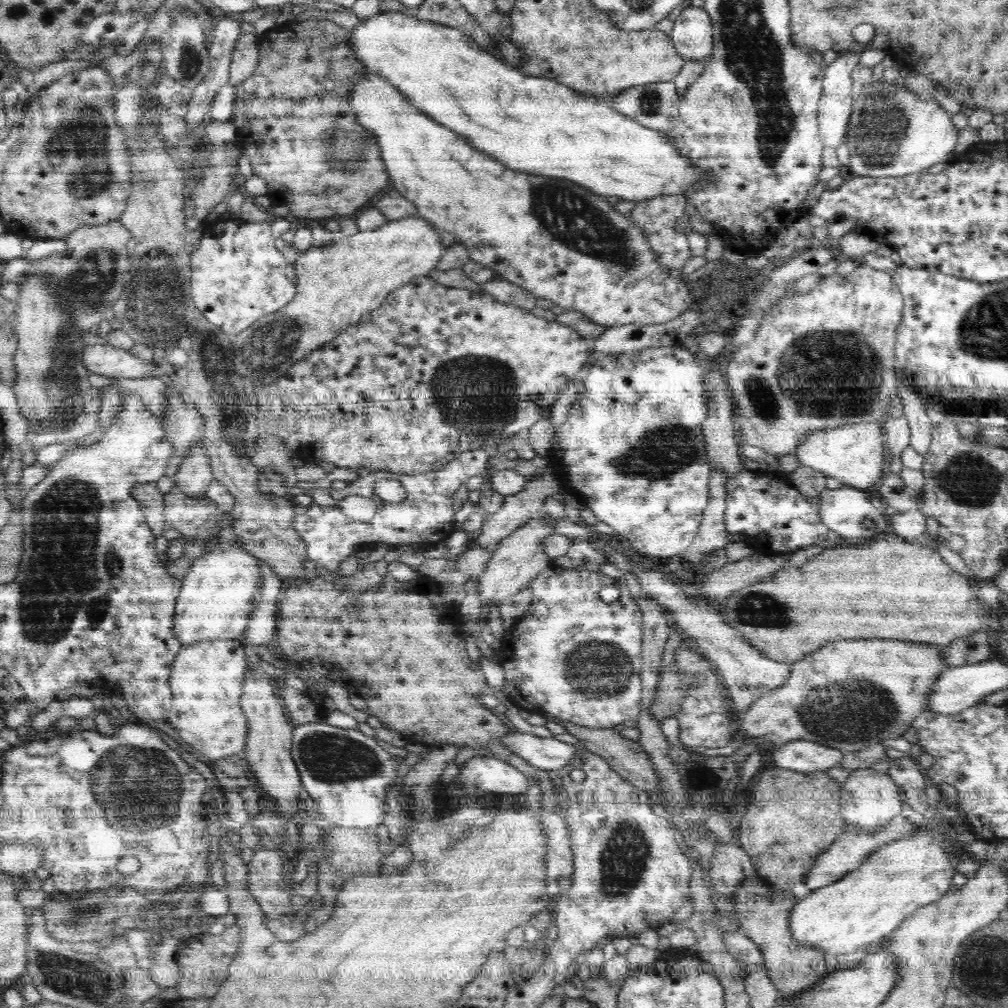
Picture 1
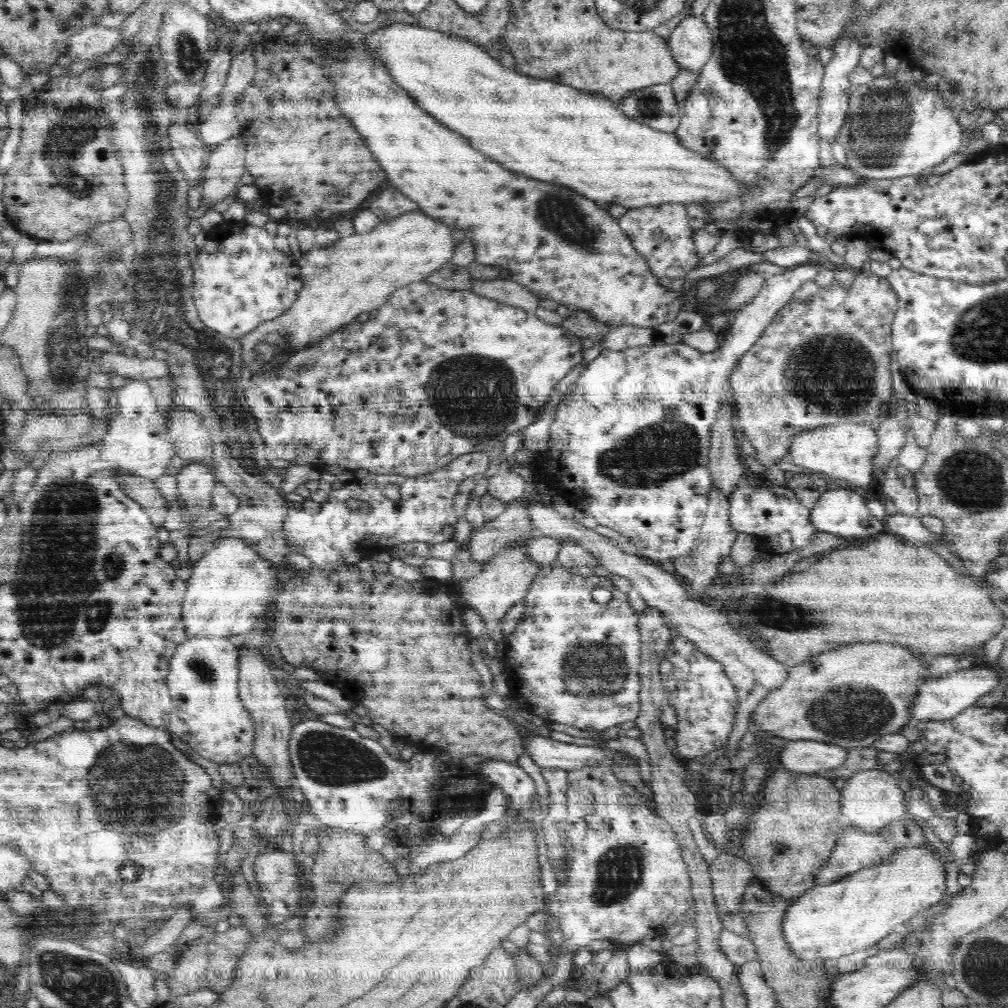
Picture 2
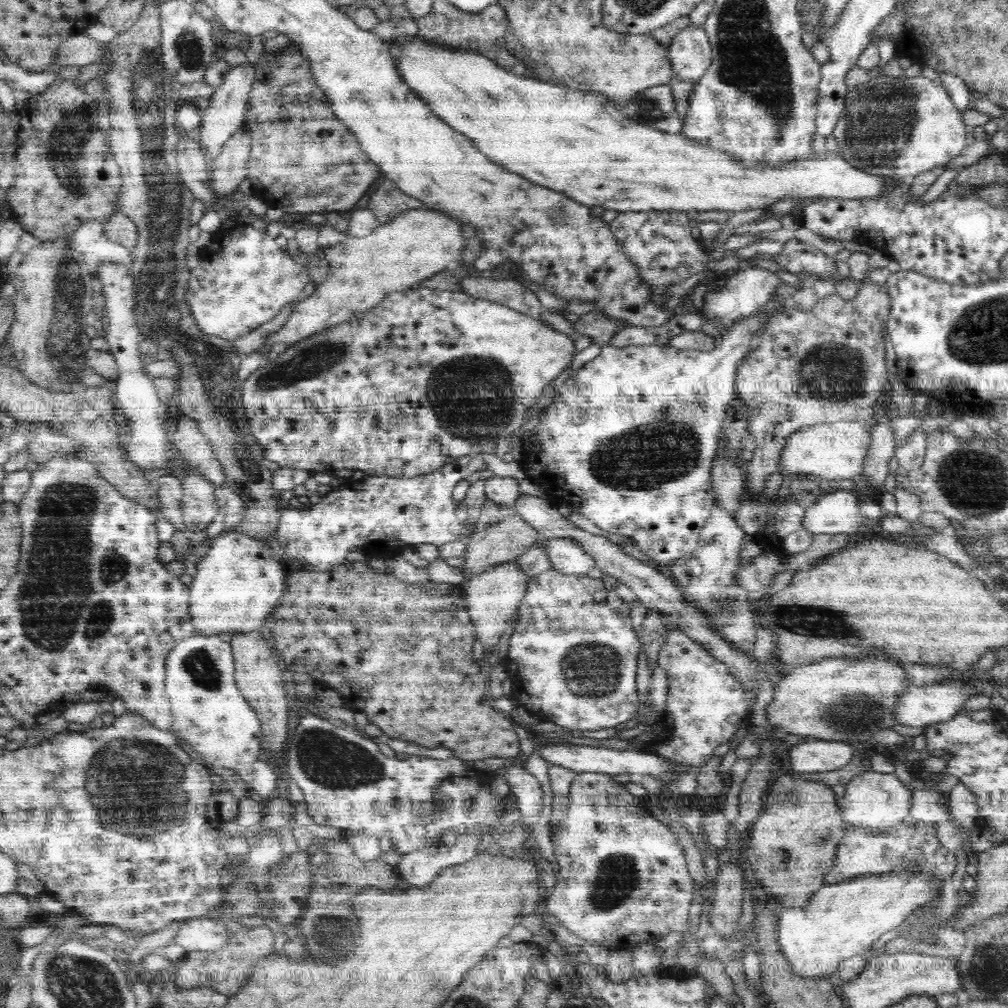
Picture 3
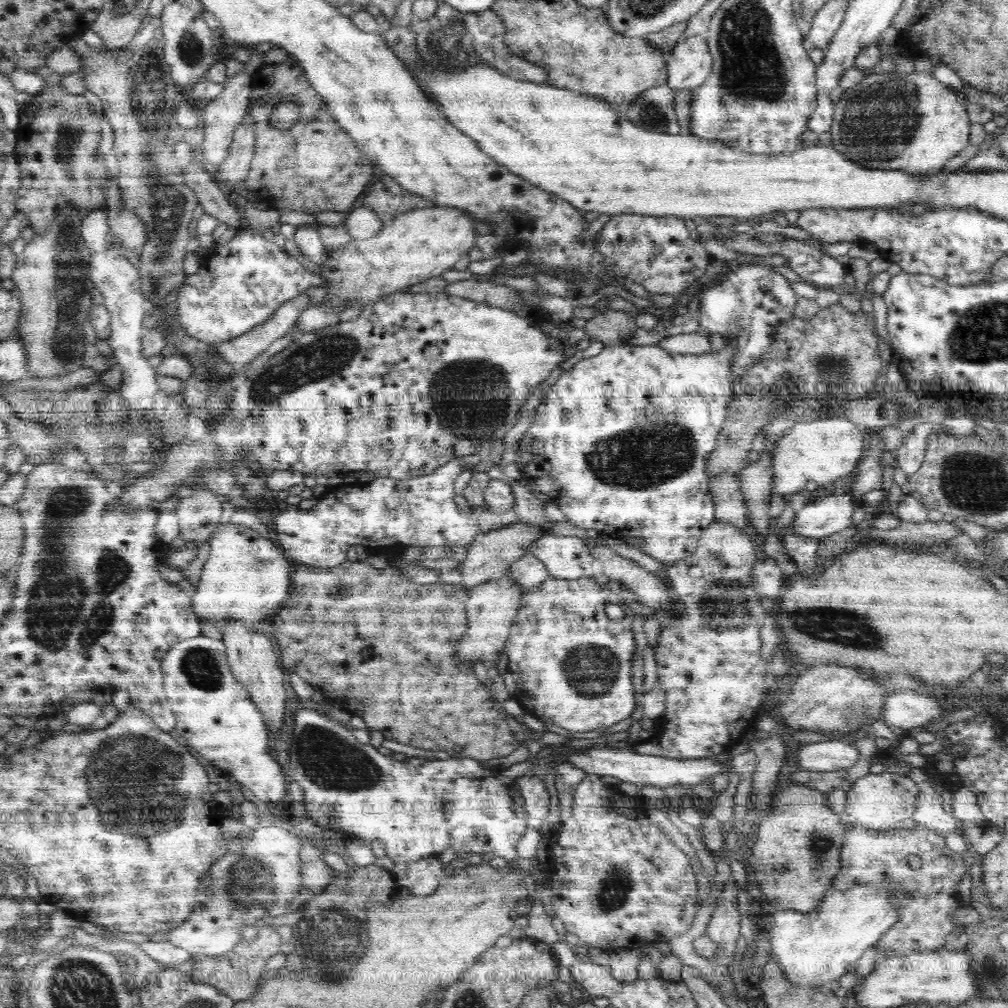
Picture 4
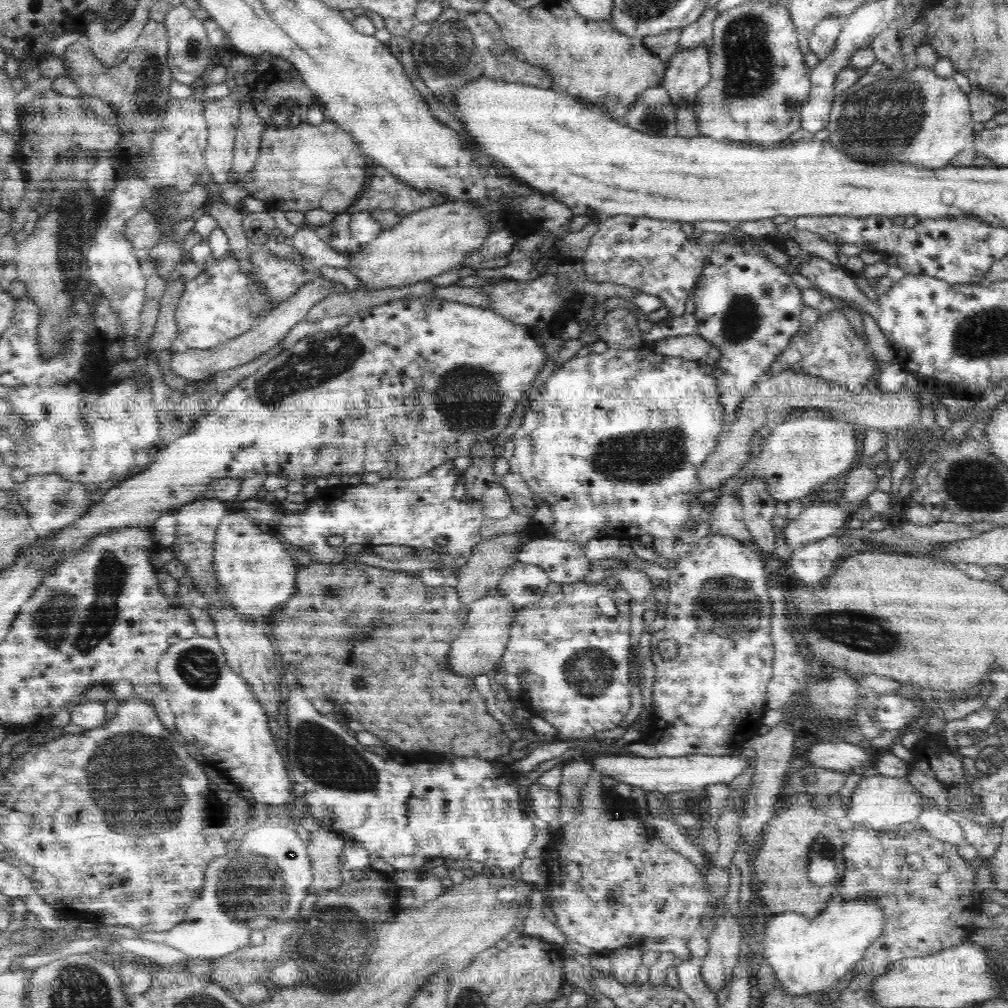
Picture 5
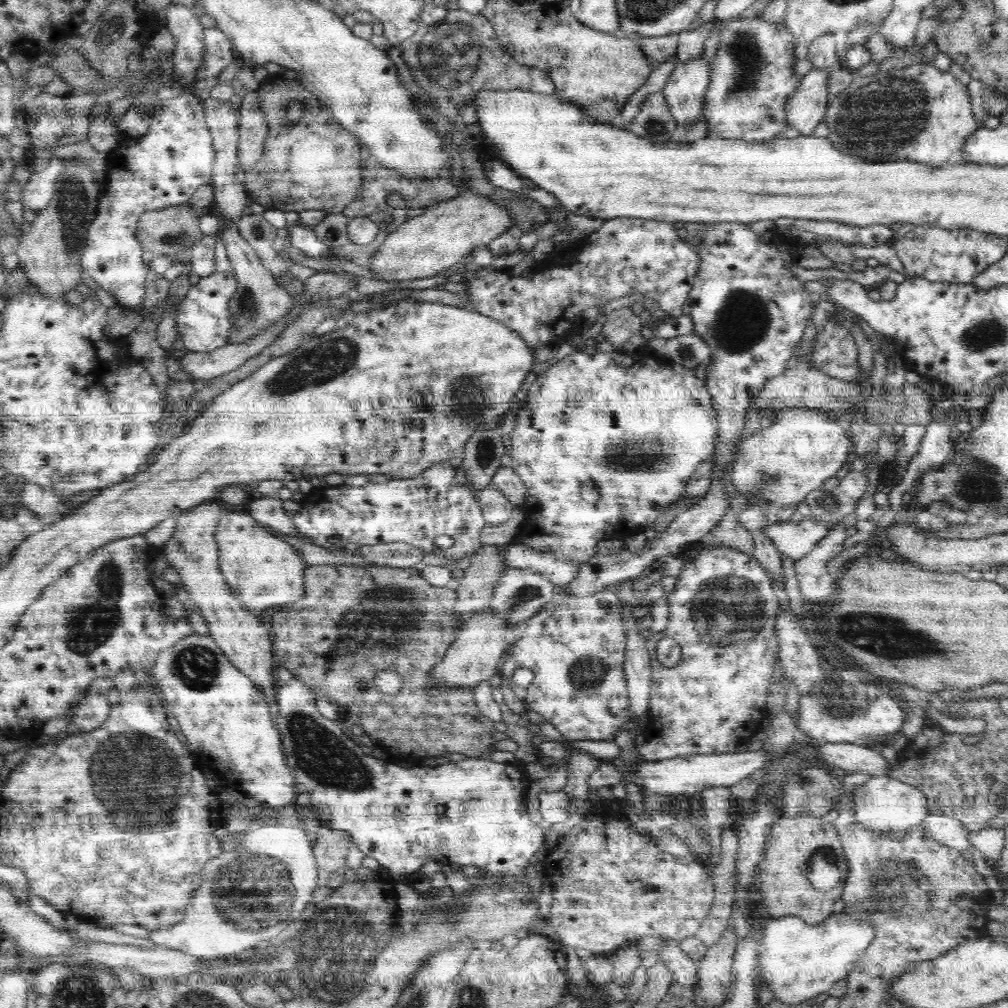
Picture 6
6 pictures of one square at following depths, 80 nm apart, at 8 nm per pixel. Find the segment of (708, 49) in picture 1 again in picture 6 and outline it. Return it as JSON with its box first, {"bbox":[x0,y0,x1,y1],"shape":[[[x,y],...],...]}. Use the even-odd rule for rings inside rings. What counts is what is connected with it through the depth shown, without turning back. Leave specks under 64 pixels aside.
{"bbox":[662,55,710,128],"shape":[[[702,55],[698,60],[676,61],[674,72],[668,78],[668,82],[666,82],[666,86],[664,86],[662,91],[666,97],[668,108],[670,108],[670,114],[679,126],[688,128],[698,118],[703,119],[702,106],[704,105],[704,94],[706,94],[706,88],[708,88],[710,81],[710,63]]]}

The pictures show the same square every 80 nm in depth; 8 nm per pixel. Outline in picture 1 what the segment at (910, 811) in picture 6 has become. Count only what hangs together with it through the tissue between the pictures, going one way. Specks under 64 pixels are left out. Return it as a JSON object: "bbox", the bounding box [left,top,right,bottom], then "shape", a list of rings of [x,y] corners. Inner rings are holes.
{"bbox":[839,768,905,834],"shape":[[[872,768],[851,771],[841,786],[839,814],[852,829],[862,833],[874,834],[884,828],[905,806],[904,794],[887,773]]]}

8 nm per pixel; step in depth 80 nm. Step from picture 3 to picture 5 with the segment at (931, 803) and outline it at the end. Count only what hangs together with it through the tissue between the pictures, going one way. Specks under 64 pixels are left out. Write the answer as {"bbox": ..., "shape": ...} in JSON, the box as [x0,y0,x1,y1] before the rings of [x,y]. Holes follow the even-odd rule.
{"bbox":[916,810,965,846],"shape":[[[924,810],[916,820],[916,826],[919,824],[928,824],[928,826],[919,826],[926,829],[934,838],[942,842],[959,846],[965,841],[965,832],[959,825],[959,822],[950,819],[946,813],[937,810]]]}

